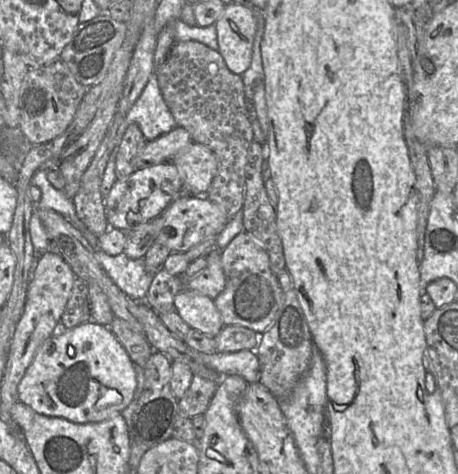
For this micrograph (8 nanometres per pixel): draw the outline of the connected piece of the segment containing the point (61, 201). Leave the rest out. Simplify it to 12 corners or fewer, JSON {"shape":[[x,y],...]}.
{"shape":[[47,169],[37,171],[30,184],[41,191],[37,202],[62,215],[93,248],[98,238],[78,218],[73,199],[48,181]]}

